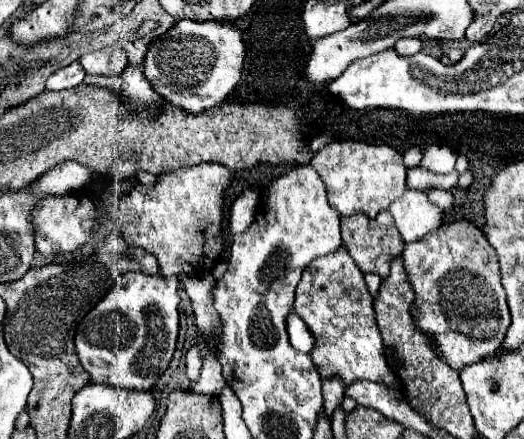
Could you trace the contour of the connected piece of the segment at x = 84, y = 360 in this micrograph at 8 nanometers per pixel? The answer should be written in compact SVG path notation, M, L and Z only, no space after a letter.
M128 272L118 278L114 288L100 300L80 322L74 338L76 354L82 368L90 374L96 384L112 384L116 388L126 388L128 392L150 390L158 376L170 366L176 336L178 336L178 276L150 276L142 272Z

